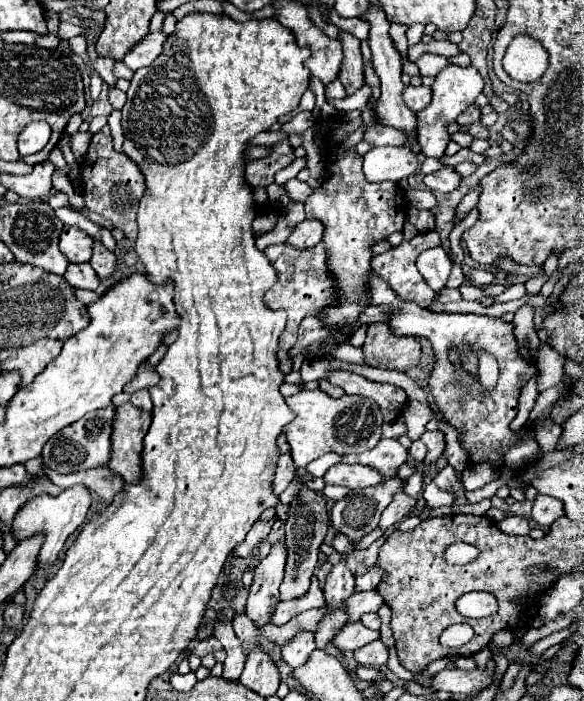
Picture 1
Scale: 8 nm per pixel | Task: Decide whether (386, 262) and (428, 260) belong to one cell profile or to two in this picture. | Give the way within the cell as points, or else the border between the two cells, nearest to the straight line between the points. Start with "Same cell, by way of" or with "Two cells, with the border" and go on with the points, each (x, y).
Two cells, with the border (436, 292), (429, 287), (427, 281), (419, 273), (416, 260), (423, 251), (442, 244)

